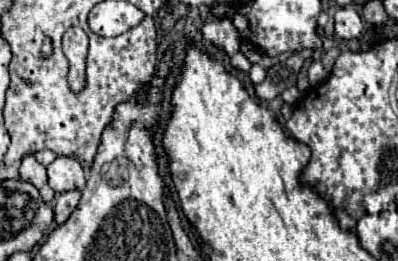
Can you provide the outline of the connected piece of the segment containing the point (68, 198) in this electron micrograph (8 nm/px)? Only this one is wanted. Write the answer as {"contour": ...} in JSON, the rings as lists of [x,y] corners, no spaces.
{"contour":[[[66,191],[66,193],[62,193],[58,197],[56,207],[54,207],[54,213],[56,213],[54,221],[56,221],[56,225],[60,225],[60,223],[64,223],[68,219],[68,215],[76,209],[78,201],[80,201],[80,191]]]}

